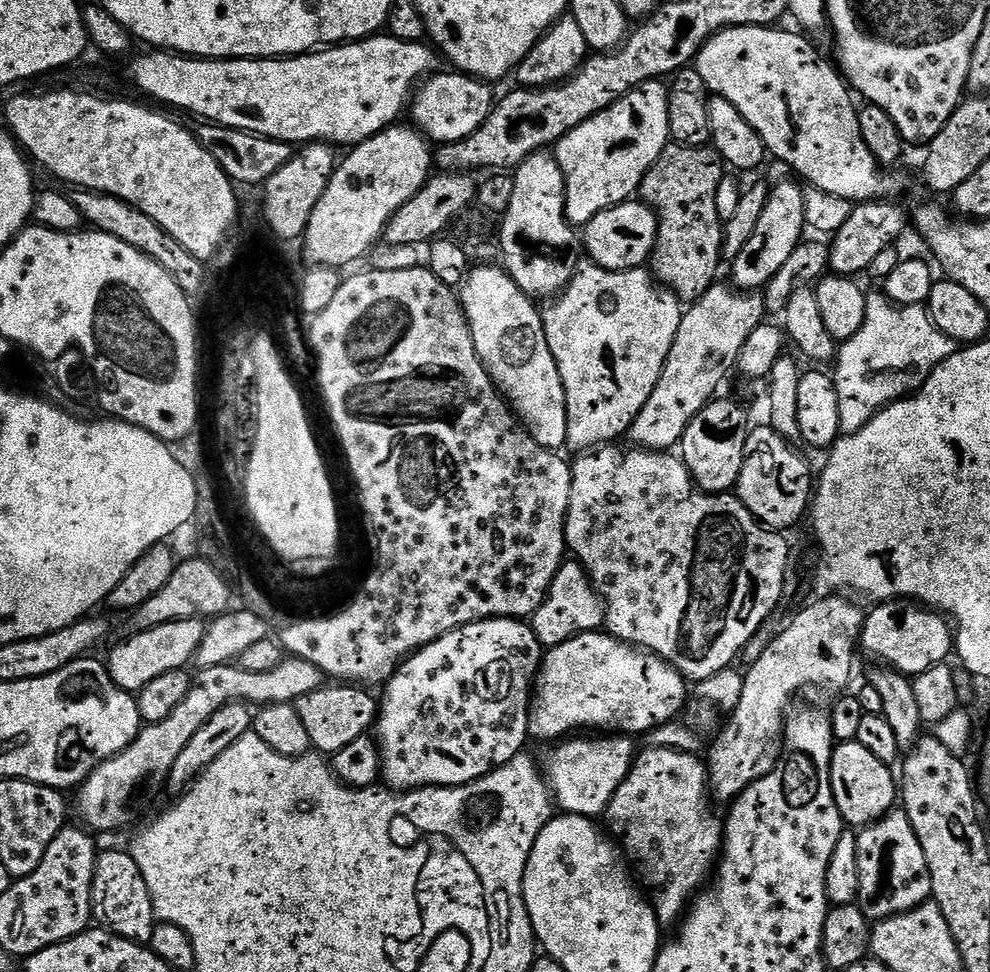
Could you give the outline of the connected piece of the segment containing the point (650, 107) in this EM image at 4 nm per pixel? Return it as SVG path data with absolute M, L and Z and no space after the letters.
M648 80L640 85L635 92L628 92L618 102L614 102L606 110L602 110L598 114L594 114L586 122L579 124L574 130L570 130L570 134L566 134L554 146L556 161L562 166L562 174L566 178L566 218L573 226L583 226L590 222L590 218L594 218L598 214L602 214L602 210L613 208L619 204L623 204L635 197L640 190L640 183L644 180L644 176L650 170L650 166L654 166L654 162L662 154L662 150L667 148L670 143L670 133L668 131L668 88L663 85L660 80Z

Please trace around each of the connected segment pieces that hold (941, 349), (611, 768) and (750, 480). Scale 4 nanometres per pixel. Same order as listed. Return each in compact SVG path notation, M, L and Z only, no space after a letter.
M883 291L867 293L866 318L862 330L854 334L854 338L843 341L839 345L834 361L834 379L838 390L838 418L841 433L851 434L862 430L866 422L870 422L880 411L898 400L911 397L919 392L921 386L930 378L930 374L940 363L952 357L958 345L950 339L938 326L934 326L932 316L923 304L893 304Z
M600 734L597 740L576 740L568 738L556 742L542 760L542 775L554 797L569 816L603 817L608 811L610 798L614 790L622 786L626 774L632 768L632 762L638 755L638 748L631 744L624 734Z
M771 426L753 427L744 447L742 474L738 478L735 495L750 510L755 520L765 528L785 530L792 528L800 519L805 519L814 495L814 472L796 453L797 449L782 438Z

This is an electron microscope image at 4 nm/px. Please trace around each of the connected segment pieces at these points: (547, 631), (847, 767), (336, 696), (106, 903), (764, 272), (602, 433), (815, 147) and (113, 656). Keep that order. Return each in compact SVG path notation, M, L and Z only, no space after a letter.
M568 558L554 574L546 598L530 618L530 623L541 649L547 650L557 648L559 644L575 636L601 631L607 618L608 609L604 607L604 599L592 584L588 571L574 558Z
M840 742L833 747L830 782L834 802L845 825L856 830L866 828L897 807L898 780L892 777L892 771L889 765L878 762L878 758L874 758L866 746L855 742Z
M321 686L313 692L304 692L302 698L294 703L301 716L306 730L310 733L313 749L320 754L331 754L342 750L342 746L350 746L354 738L369 735L370 729L378 719L378 700L372 697L371 691L360 686Z
M101 851L97 855L92 883L92 914L96 918L104 915L103 923L107 931L127 940L135 940L137 944L147 945L154 934L154 926L158 922L154 892L149 877L148 880L144 877L139 862L130 853Z
M795 179L781 180L769 187L768 201L766 207L762 209L762 215L758 217L758 222L754 225L754 234L750 234L742 254L738 254L738 258L730 262L733 280L731 283L737 289L764 290L767 287L790 258L790 254L805 239L805 214L804 188Z
M589 263L576 269L572 281L549 304L552 305L542 312L544 333L566 394L567 451L579 454L611 445L632 427L634 418L638 418L642 406L646 406L646 398L650 398L654 386L658 386L670 346L674 346L674 334L678 334L682 301L671 288L657 283L647 267L611 272Z
M765 26L762 28L726 28L716 36L710 37L702 46L702 50L697 54L694 61L696 72L702 74L702 82L706 82L709 93L714 96L726 98L726 102L734 102L734 106L738 106L738 111L742 113L742 118L746 118L746 122L750 122L750 126L754 126L754 130L758 130L765 149L775 159L788 163L792 167L793 173L801 181L808 180L804 182L809 182L811 187L816 187L824 193L832 194L835 197L846 198L853 204L896 197L894 195L900 193L902 190L902 178L900 175L892 173L895 171L885 170L874 158L874 154L870 154L870 146L866 146L866 142L862 138L862 130L858 130L858 104L852 101L854 99L853 93L850 91L849 85L846 83L843 75L837 71L831 59L828 61L820 57L819 50L808 41L811 39L807 35L801 34L799 31L796 31L797 33L779 32L778 29L779 27L776 26Z
M200 618L175 620L145 632L129 635L130 638L125 644L118 645L109 656L106 656L108 673L111 674L112 681L123 692L135 694L144 689L146 682L154 682L154 678L159 678L170 670L191 665L195 661L198 646L202 646L205 627L205 621Z

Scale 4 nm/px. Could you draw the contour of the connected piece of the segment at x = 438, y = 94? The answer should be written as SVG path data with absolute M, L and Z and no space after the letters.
M440 70L427 77L415 89L410 100L413 120L411 123L436 146L453 144L474 134L474 130L478 130L478 126L482 126L482 122L490 118L494 107L491 83L477 80L475 76L467 75L459 70L447 71Z

